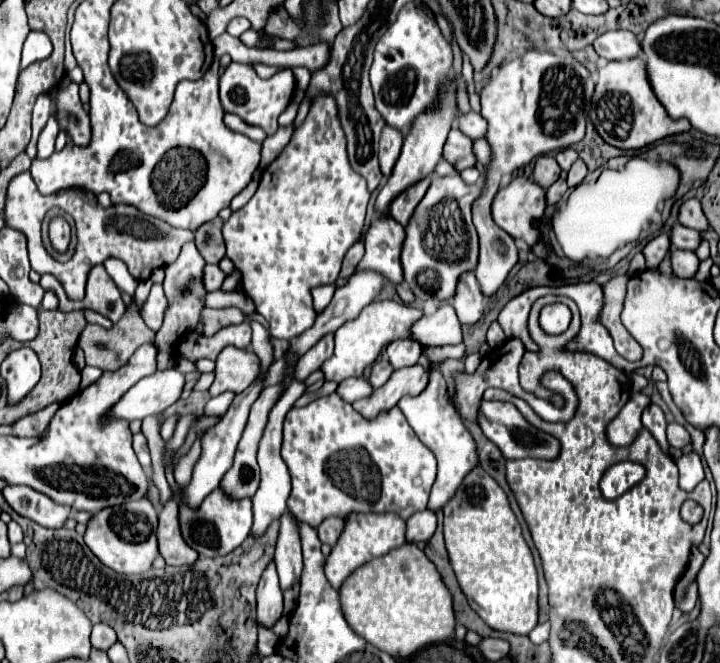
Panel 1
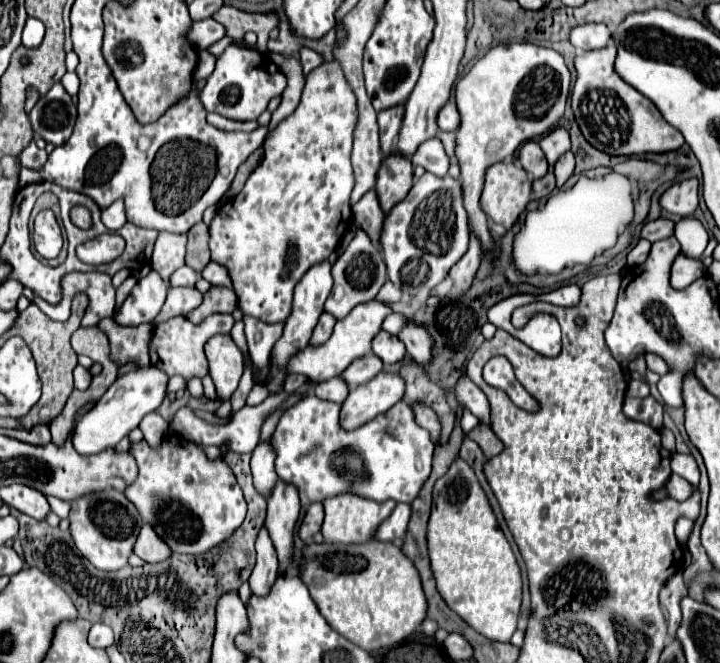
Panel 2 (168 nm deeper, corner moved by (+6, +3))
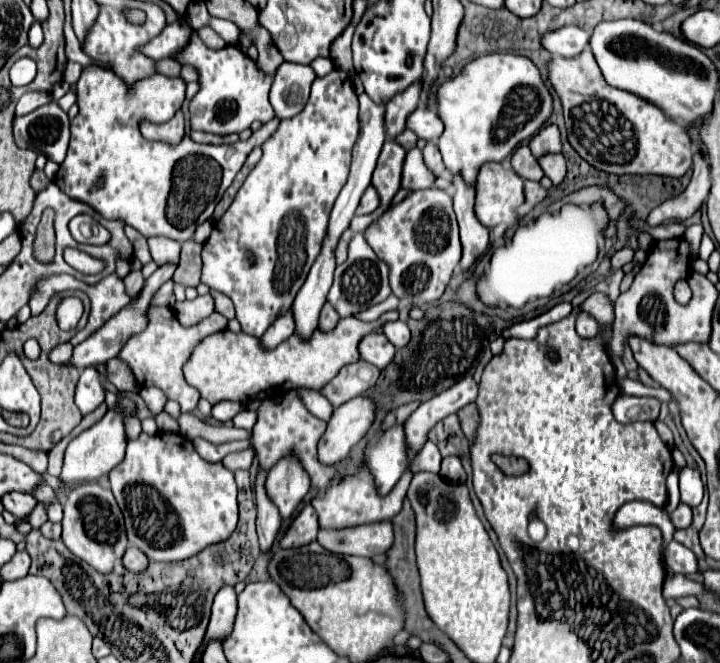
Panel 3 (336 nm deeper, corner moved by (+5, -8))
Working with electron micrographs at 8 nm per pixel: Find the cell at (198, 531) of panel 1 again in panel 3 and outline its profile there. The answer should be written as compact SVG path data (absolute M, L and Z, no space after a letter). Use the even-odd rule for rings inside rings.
M158 432L154 436L140 434L138 440L128 440L124 460L110 472L110 488L122 508L130 546L140 548L152 562L182 562L204 548L224 542L238 526L238 488L234 474L220 462L210 464L198 456L192 442L182 434Z

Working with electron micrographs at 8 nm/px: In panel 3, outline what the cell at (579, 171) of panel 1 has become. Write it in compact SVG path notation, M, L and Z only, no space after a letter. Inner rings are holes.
M546 154L542 160L538 160L544 174L552 180L554 186L560 186L566 178L566 158L562 154Z

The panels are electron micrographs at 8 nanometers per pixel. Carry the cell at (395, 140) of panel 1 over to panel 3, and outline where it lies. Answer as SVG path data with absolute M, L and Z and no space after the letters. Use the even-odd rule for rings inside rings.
M412 84L404 94L394 96L394 100L390 100L390 104L386 104L386 134L390 138L396 138L398 134L404 132L406 128L406 120L408 116L418 108L420 102L420 92L422 92L422 84Z

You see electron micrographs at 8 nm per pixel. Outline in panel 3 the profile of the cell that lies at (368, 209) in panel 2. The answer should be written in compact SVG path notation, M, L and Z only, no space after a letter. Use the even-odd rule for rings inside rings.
M370 186L370 188L364 192L364 196L362 196L362 200L360 200L360 206L358 206L356 214L372 214L378 206L380 206L378 192Z

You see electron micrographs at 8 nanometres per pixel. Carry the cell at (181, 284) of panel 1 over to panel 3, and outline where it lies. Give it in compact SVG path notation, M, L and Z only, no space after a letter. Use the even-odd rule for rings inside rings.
M156 236L156 238L150 238L148 240L148 246L150 246L152 260L158 266L178 264L178 258L180 258L180 244L178 242L168 240L168 238L162 238L162 236Z

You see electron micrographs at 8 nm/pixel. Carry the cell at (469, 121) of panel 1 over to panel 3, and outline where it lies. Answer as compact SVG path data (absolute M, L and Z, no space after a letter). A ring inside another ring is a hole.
M416 108L410 116L408 116L408 124L406 124L412 132L418 134L418 138L422 140L436 140L442 136L444 132L444 124L440 120L440 116L428 108Z

